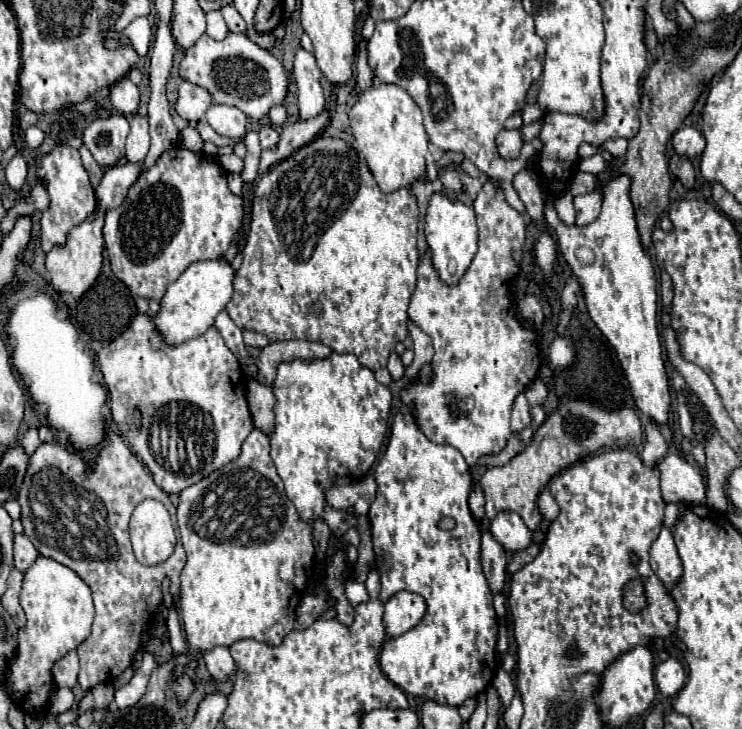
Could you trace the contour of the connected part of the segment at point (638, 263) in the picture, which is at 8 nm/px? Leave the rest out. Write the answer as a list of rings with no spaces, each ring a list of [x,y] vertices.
[[[576,173],[568,185],[568,191],[578,195],[590,193],[596,187],[602,187],[604,201],[602,213],[594,223],[586,227],[564,225],[556,215],[554,203],[544,205],[544,217],[556,235],[564,261],[570,265],[570,269],[582,283],[590,319],[596,323],[596,327],[602,331],[602,335],[608,339],[608,343],[618,355],[636,407],[646,417],[652,417],[652,421],[656,421],[658,425],[666,425],[670,415],[670,391],[662,359],[662,342],[656,327],[658,289],[654,265],[642,249],[636,231],[634,209],[628,197],[630,177],[622,175],[600,185],[596,183],[596,175]]]

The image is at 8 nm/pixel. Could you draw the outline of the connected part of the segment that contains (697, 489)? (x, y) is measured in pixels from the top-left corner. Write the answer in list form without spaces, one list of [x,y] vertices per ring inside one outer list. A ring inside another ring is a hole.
[[[668,453],[660,463],[660,489],[666,503],[704,505],[706,485],[698,465],[688,463],[680,453]]]

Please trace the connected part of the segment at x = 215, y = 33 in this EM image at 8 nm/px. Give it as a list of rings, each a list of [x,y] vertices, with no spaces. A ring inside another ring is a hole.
[[[210,11],[206,15],[206,23],[208,23],[208,29],[206,33],[216,39],[216,41],[222,41],[226,35],[228,35],[228,27],[226,27],[226,21],[222,19],[220,11]]]

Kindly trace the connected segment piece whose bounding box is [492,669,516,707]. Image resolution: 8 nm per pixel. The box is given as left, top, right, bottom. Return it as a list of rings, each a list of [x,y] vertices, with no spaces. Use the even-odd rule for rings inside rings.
[[[498,669],[498,673],[496,673],[496,675],[494,675],[494,679],[492,679],[492,685],[496,687],[496,691],[498,691],[498,695],[500,695],[502,707],[508,707],[508,705],[510,705],[510,701],[512,701],[512,697],[514,697],[514,693],[516,693],[514,683],[512,683],[512,679],[510,679],[510,675],[508,675],[506,671]]]

